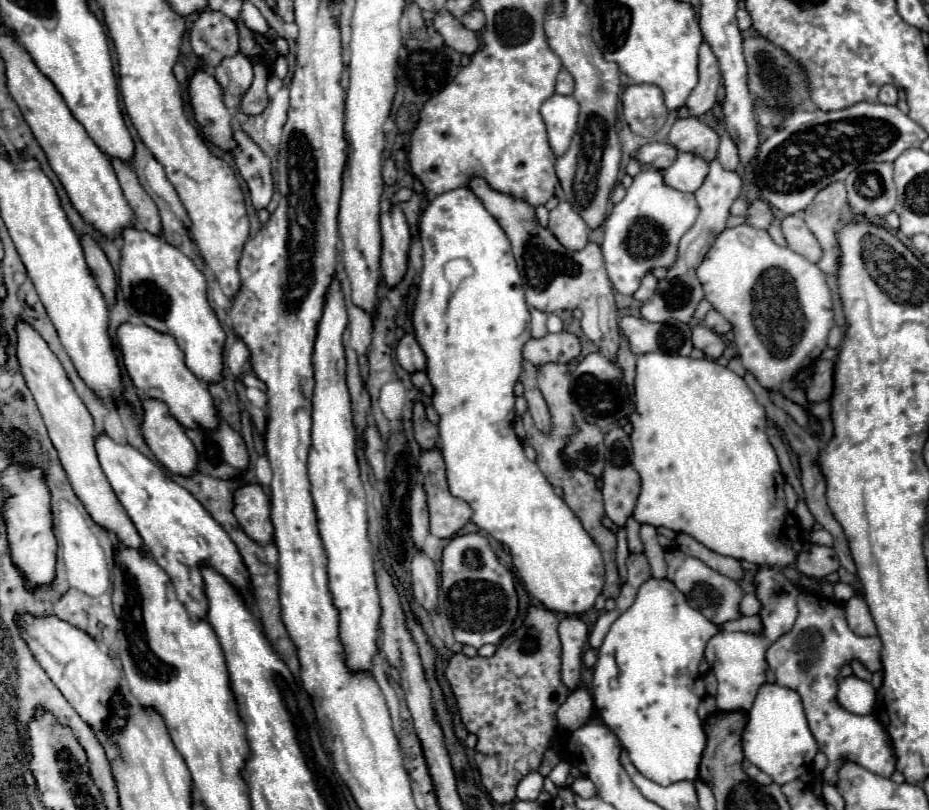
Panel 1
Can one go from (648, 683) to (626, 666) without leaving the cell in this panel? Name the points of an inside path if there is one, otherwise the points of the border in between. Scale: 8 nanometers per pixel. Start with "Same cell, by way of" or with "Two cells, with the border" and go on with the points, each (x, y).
Same cell, by way of (638, 675)

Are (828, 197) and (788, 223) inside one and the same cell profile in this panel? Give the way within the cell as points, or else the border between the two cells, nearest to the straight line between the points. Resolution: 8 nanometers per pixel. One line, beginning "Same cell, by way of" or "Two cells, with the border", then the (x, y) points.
Two cells, with the border (802, 213), (807, 226), (811, 229), (811, 232), (813, 232), (823, 249), (823, 257), (817, 263)

